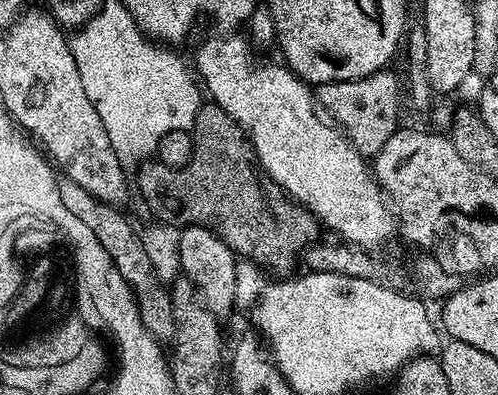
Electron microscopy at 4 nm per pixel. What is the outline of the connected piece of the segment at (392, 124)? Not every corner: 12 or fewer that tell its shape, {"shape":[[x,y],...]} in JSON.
{"shape":[[391,68],[318,83],[317,105],[374,156],[400,129]]}

